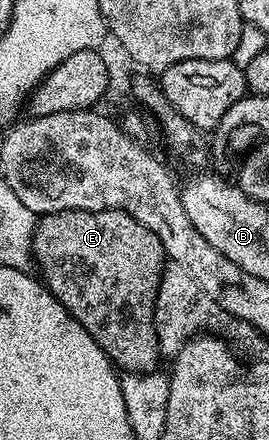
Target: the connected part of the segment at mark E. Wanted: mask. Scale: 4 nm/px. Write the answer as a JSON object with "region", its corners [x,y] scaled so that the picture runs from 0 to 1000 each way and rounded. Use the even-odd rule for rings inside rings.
{"region":[[[208,480],[134,500],[119,595],[152,614],[152,641],[242,695],[249,711],[264,711],[264,720],[338,757],[424,836],[502,852],[546,852],[587,841],[591,800],[569,714],[621,582],[591,539],[576,539],[561,520],[502,502],[502,493],[468,480]]]}

